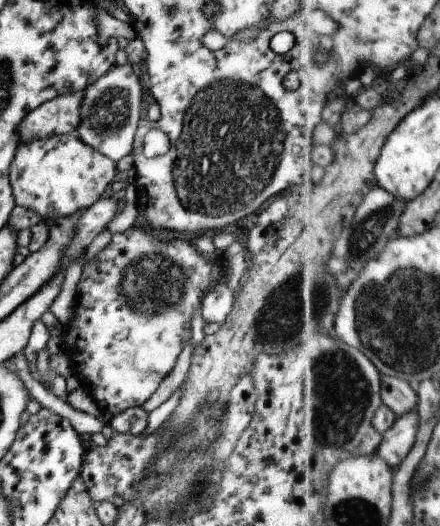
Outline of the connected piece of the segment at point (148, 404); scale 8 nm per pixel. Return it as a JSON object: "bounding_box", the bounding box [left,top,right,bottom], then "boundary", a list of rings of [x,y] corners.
{"bounding_box":[142,340,193,413],"boundary":[[[188,340],[187,344],[176,358],[174,368],[168,373],[168,376],[162,379],[158,390],[150,396],[142,407],[147,413],[158,408],[163,402],[167,401],[169,397],[181,386],[185,381],[191,366],[191,356],[193,355],[193,347]]]}

